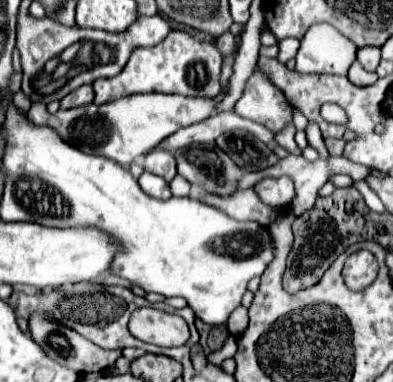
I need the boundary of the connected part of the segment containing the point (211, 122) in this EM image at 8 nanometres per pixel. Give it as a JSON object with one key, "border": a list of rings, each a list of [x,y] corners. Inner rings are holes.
{"border":[[[222,112],[222,114],[216,114],[216,116],[210,116],[204,122],[198,122],[198,124],[192,124],[188,128],[182,128],[182,130],[174,132],[158,148],[174,152],[174,150],[178,150],[182,146],[200,144],[200,142],[214,142],[222,132],[228,132],[228,130],[234,130],[234,128],[246,128],[266,144],[270,144],[274,140],[272,132],[268,132],[264,126],[254,124],[254,122],[246,120],[246,118],[240,118],[234,112]]]}

